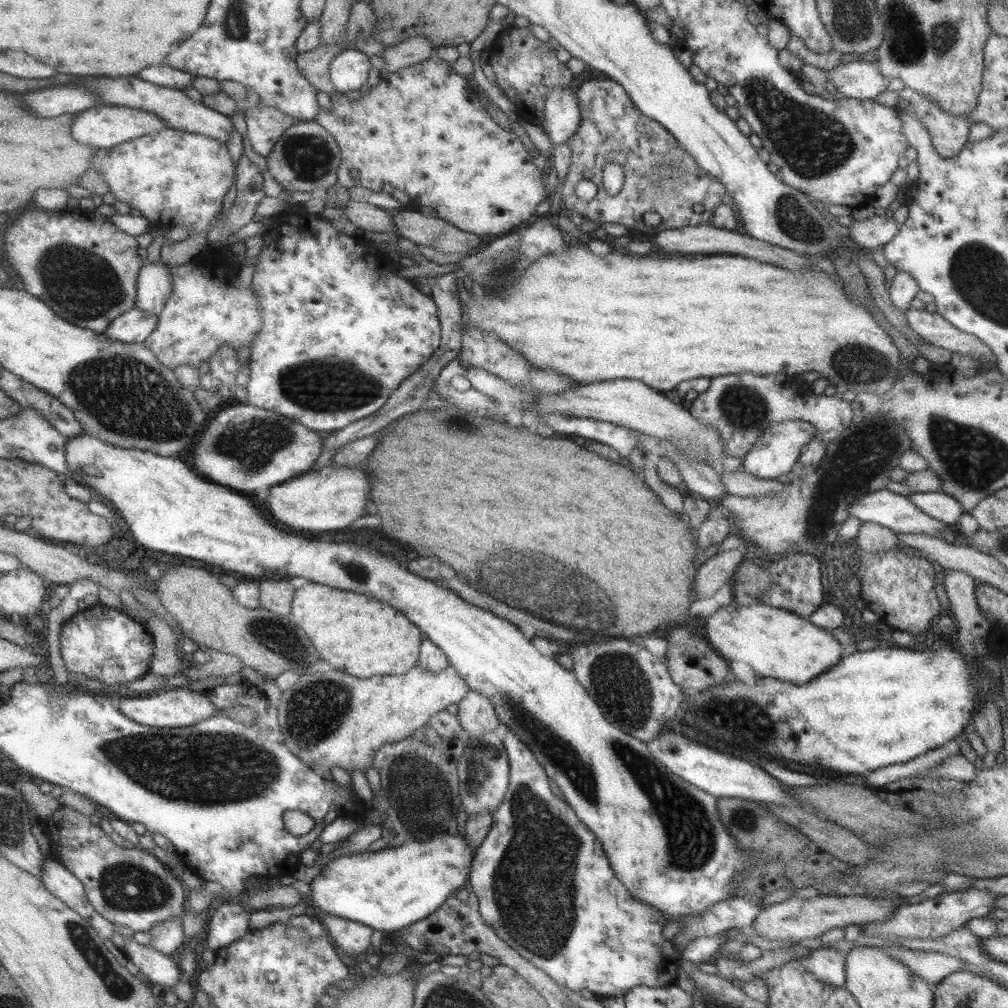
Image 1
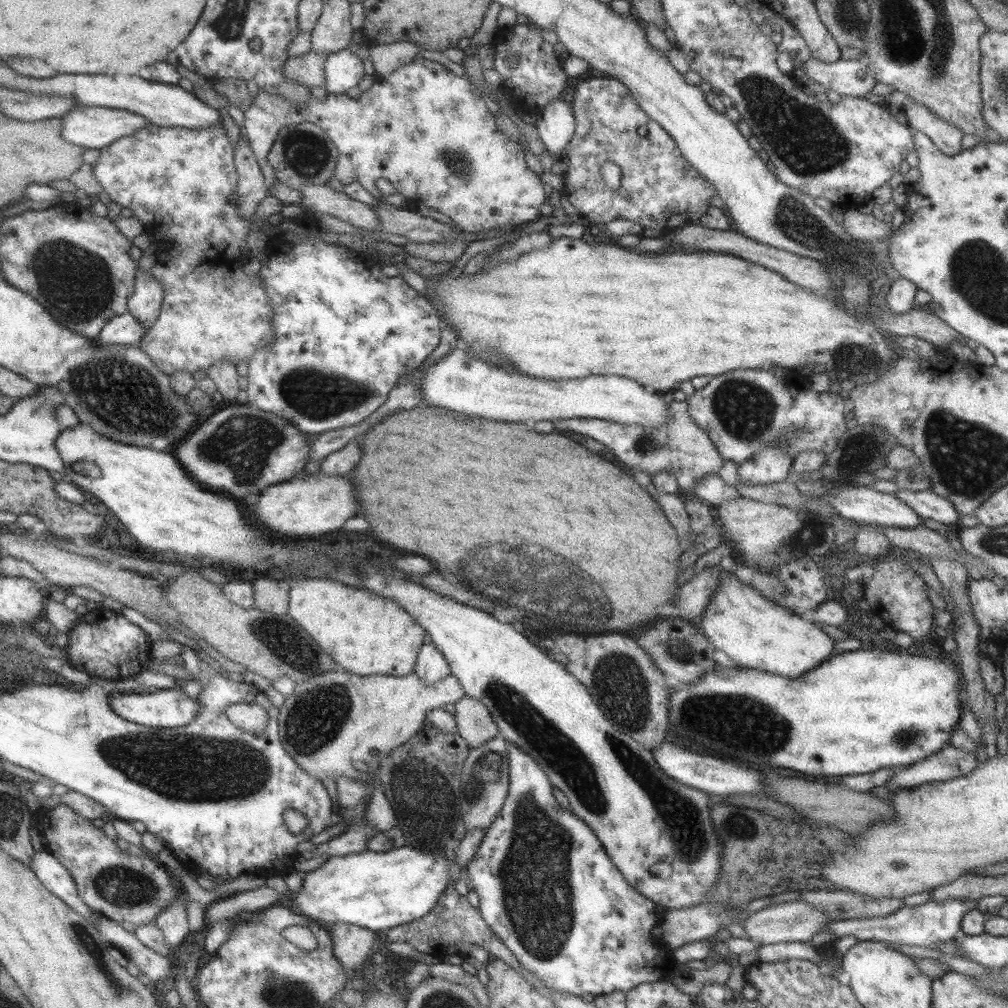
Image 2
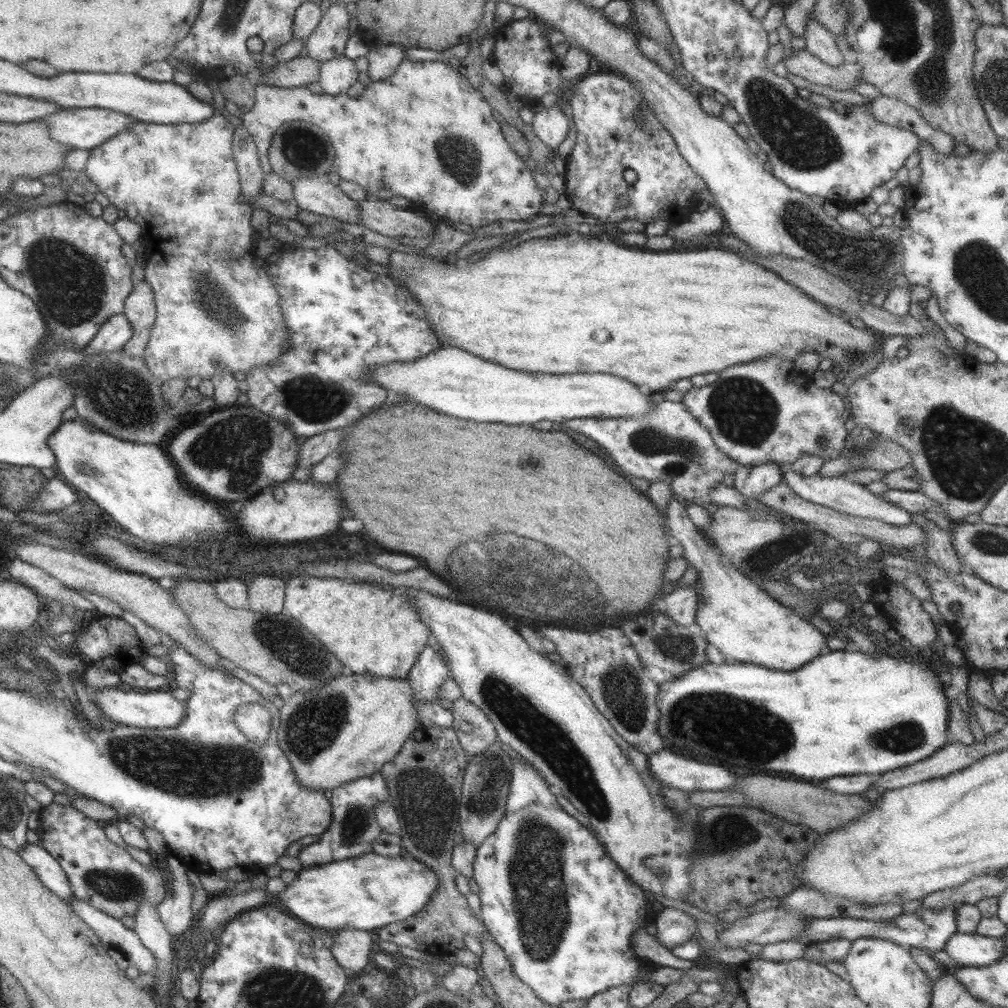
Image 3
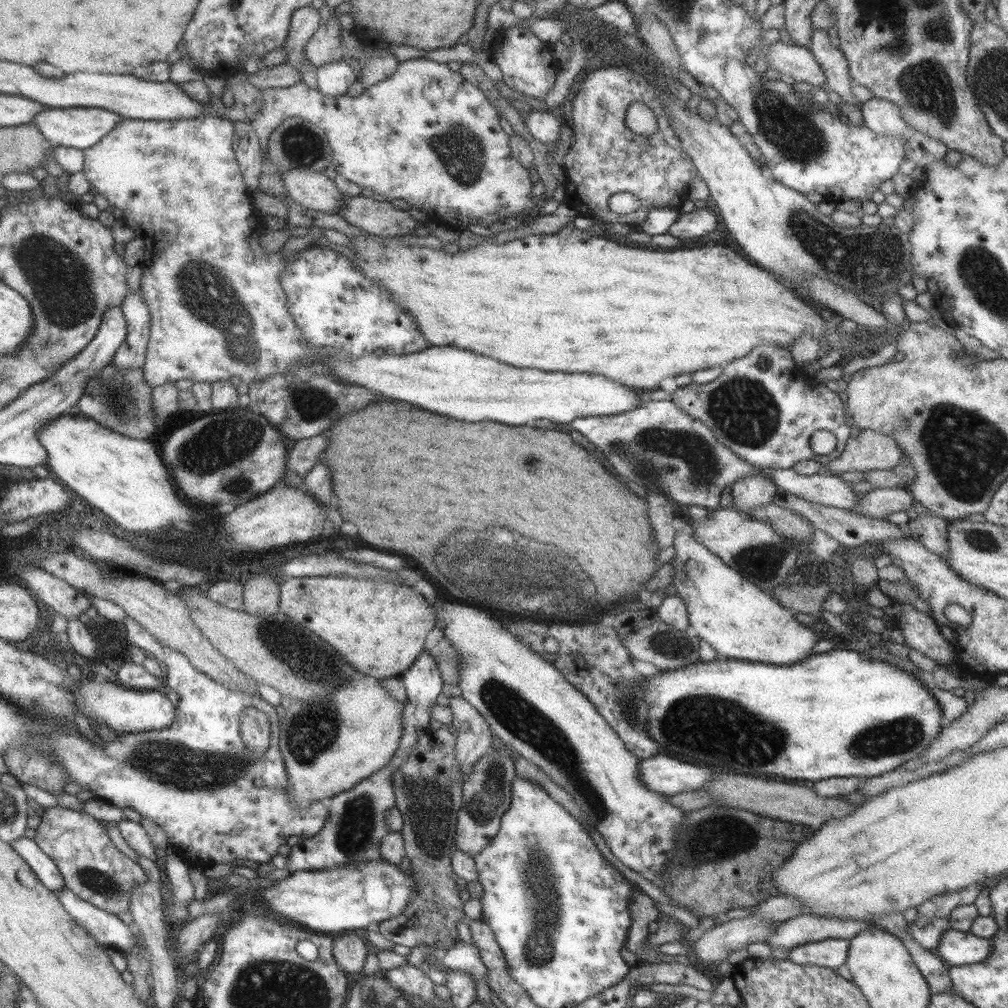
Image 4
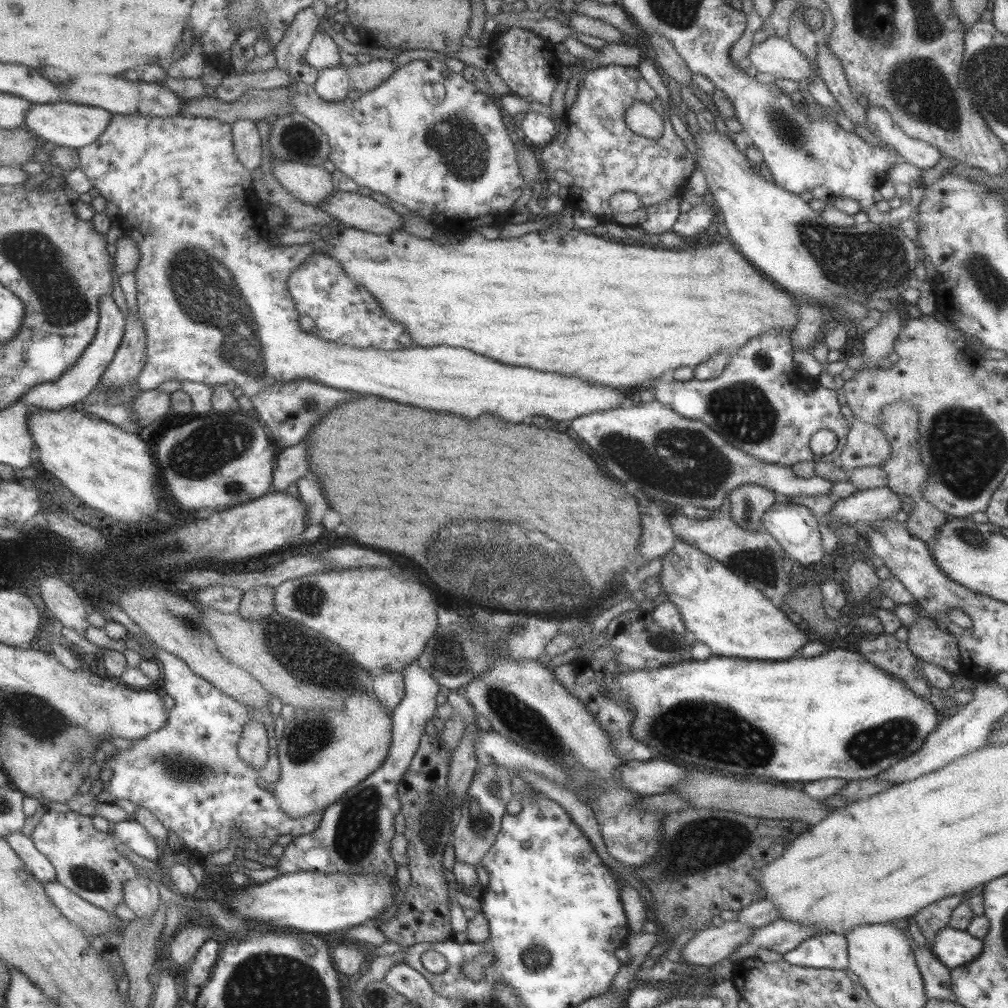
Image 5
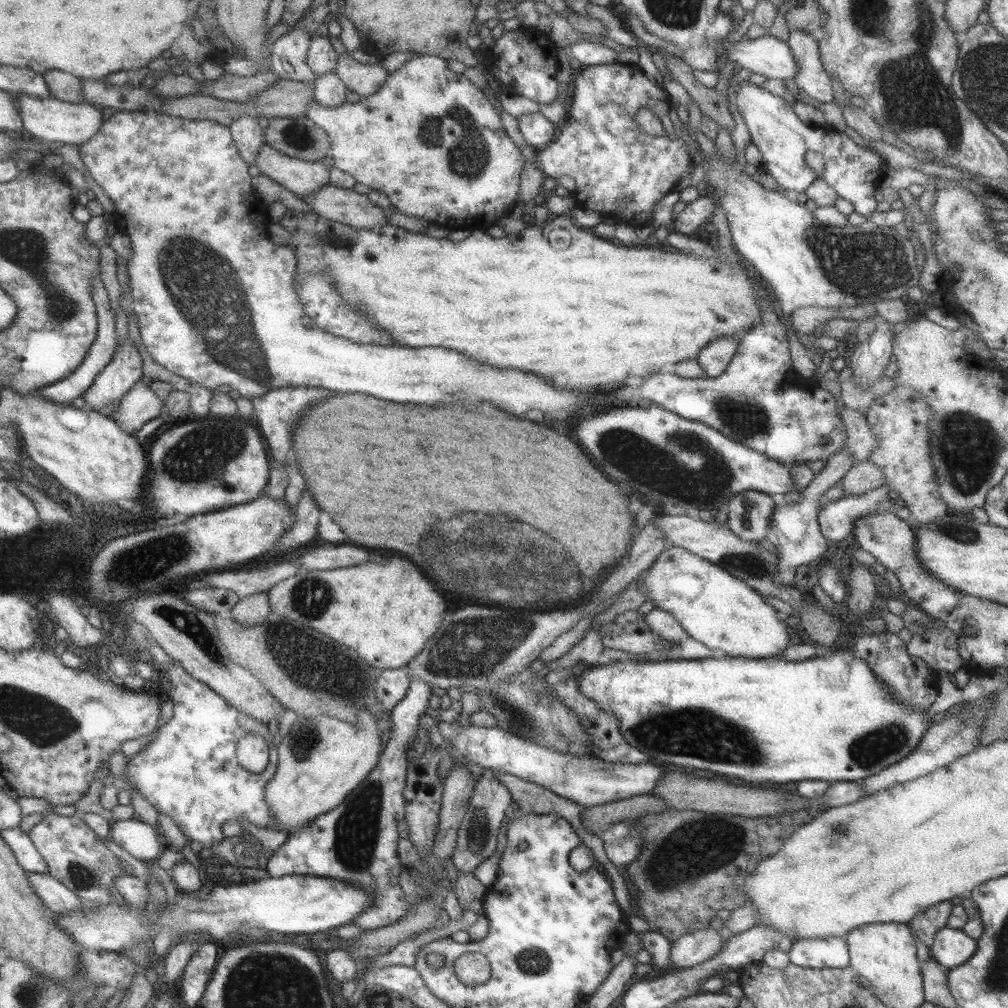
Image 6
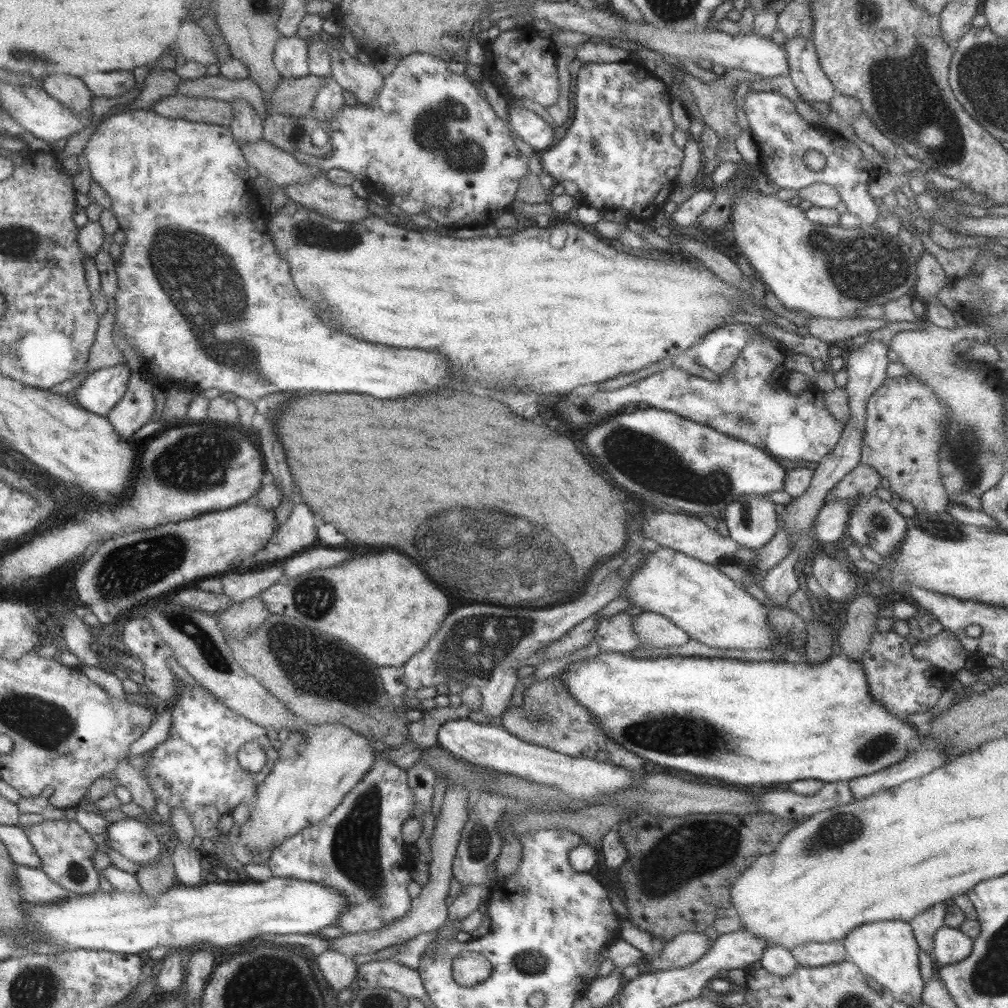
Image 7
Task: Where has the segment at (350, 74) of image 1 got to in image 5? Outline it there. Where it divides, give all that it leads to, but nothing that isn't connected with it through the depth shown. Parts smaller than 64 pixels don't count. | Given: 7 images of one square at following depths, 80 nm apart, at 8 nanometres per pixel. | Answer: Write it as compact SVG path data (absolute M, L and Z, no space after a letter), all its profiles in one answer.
M343 65L331 66L318 71L318 77L312 84L316 96L321 100L337 102L343 100L349 92L350 82Z

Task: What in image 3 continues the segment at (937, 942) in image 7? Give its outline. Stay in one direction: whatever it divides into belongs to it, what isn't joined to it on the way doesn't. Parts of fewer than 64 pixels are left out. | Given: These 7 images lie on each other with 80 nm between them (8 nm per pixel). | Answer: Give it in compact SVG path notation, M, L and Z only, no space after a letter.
M955 932L947 938L942 950L961 967L982 967L1001 958L1005 954L1004 946L1002 937Z

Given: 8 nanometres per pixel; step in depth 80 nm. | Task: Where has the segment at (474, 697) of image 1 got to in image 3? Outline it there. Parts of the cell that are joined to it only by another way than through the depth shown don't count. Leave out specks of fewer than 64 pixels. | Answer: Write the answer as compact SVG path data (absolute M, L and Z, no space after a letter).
M461 697L451 704L451 727L463 752L471 757L487 750L497 741L493 724L467 699Z

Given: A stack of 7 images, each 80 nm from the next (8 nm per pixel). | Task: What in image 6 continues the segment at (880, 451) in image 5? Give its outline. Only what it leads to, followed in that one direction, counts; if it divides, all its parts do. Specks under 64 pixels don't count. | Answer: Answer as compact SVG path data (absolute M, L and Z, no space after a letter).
M840 403L836 406L836 411L845 425L845 447L854 460L854 464L867 461L868 454L876 447L876 440L873 431L867 425L866 418L857 410L841 407Z

